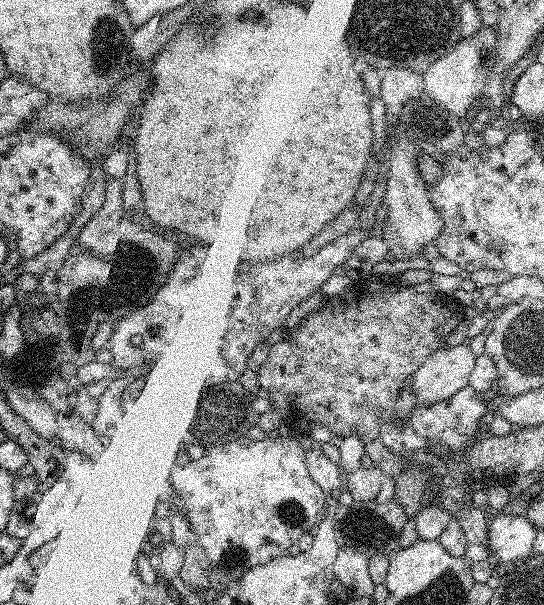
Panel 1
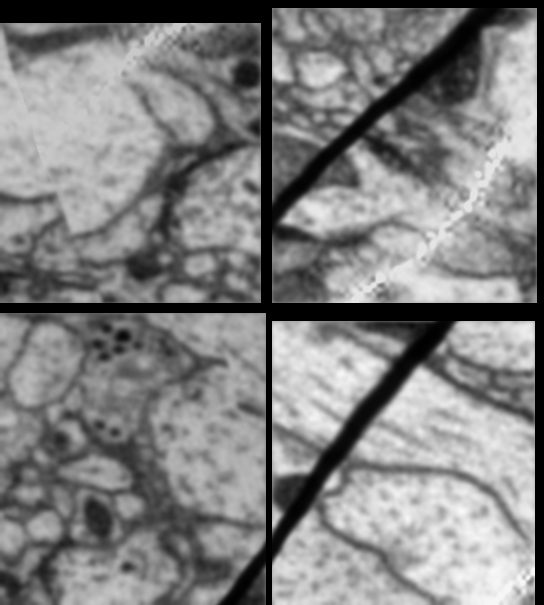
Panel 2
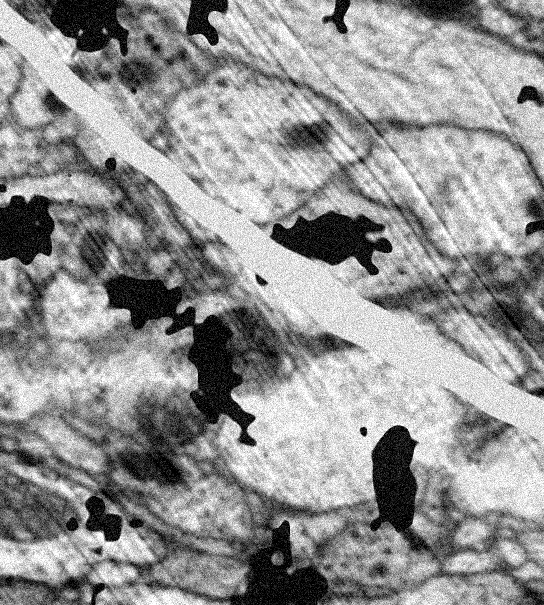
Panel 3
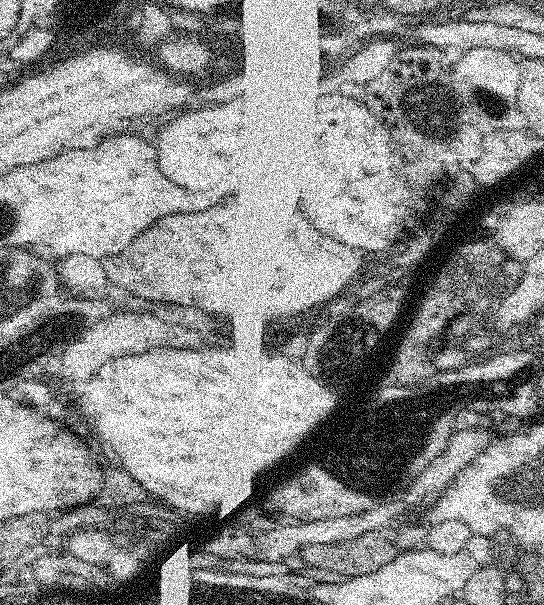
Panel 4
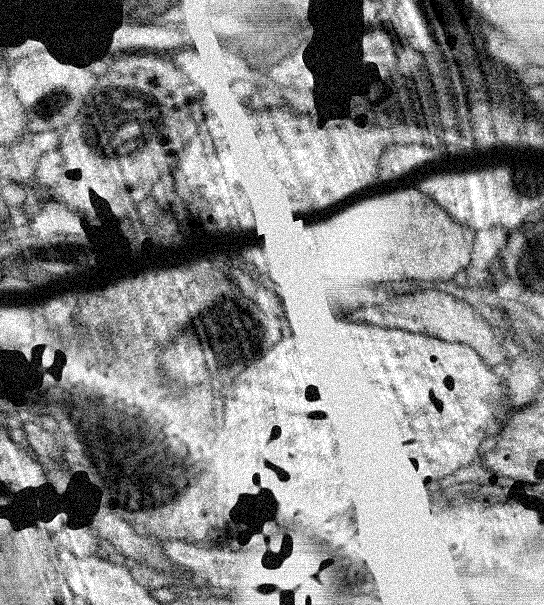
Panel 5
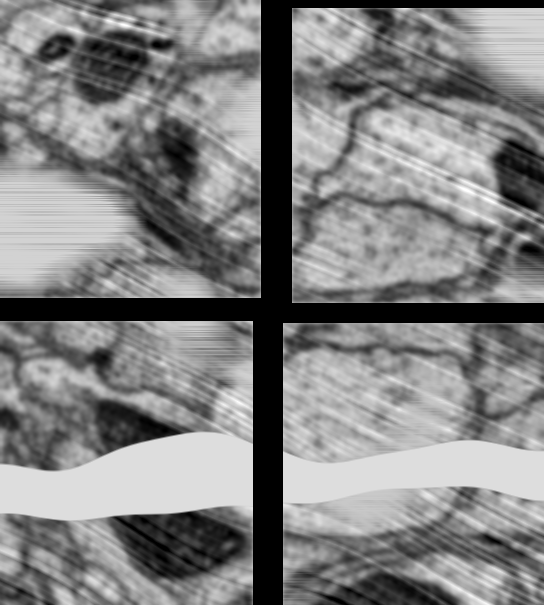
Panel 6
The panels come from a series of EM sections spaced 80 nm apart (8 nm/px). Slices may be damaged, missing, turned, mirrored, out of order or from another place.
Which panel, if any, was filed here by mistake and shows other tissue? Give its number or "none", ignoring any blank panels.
1

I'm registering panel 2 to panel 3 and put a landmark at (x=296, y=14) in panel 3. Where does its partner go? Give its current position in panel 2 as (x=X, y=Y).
(x=306, y=366)

